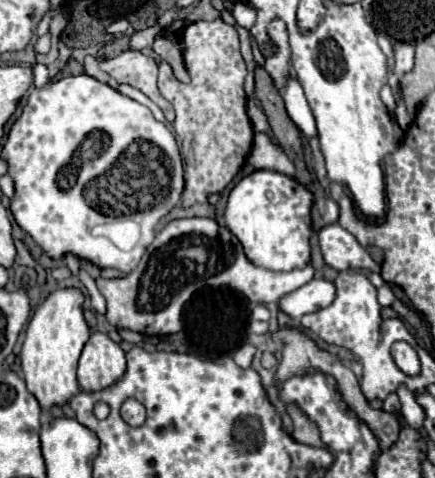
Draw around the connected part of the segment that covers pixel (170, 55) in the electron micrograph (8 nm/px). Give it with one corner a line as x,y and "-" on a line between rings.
159,36
159,38
155,40
155,44
153,44
153,50
155,50
155,54
161,56
161,60
165,60
165,62
171,64
177,80
189,82
189,74
187,74
185,64
183,64
183,54
175,48
175,44
173,44
169,38

